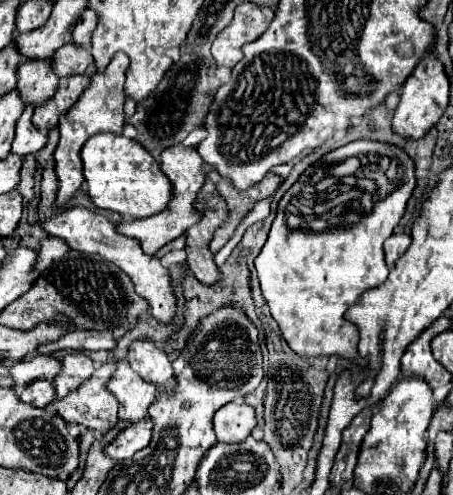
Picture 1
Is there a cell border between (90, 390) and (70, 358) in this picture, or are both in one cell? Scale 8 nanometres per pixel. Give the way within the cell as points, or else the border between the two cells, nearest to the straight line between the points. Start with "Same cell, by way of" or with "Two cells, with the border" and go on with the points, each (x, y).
Two cells, with the border (56, 398), (64, 399), (65, 395), (80, 387), (93, 375), (97, 364)

